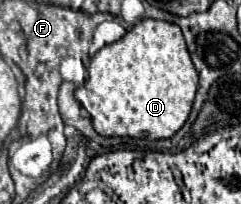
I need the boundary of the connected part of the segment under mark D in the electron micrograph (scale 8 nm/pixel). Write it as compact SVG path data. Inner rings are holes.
M139 20L119 42L103 46L91 58L87 72L85 84L77 90L77 100L89 112L99 136L163 140L179 132L189 118L197 90L197 70L177 24Z

